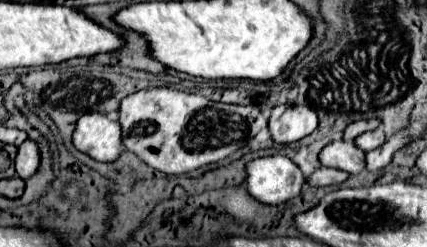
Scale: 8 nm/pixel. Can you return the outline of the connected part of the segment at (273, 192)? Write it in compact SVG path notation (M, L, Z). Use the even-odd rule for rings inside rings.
M288 156L256 158L246 166L248 192L264 204L282 204L300 196L306 176Z

